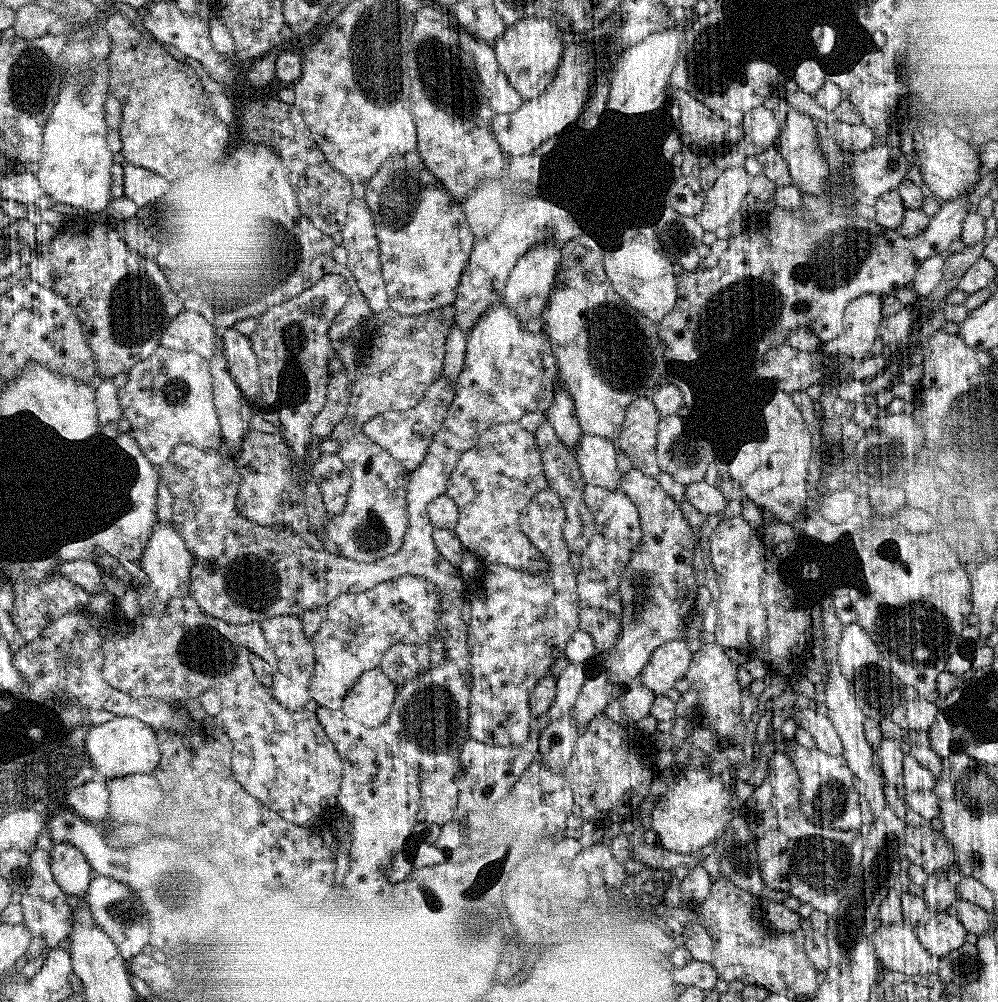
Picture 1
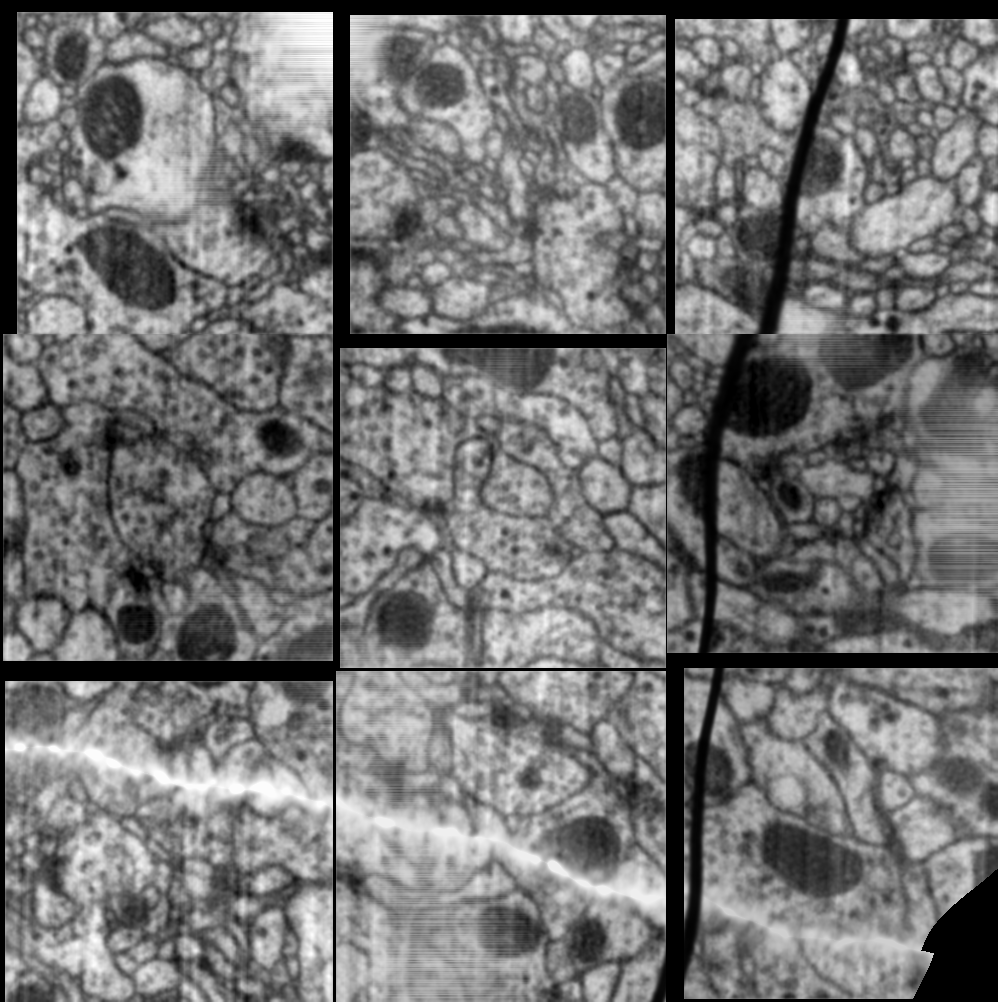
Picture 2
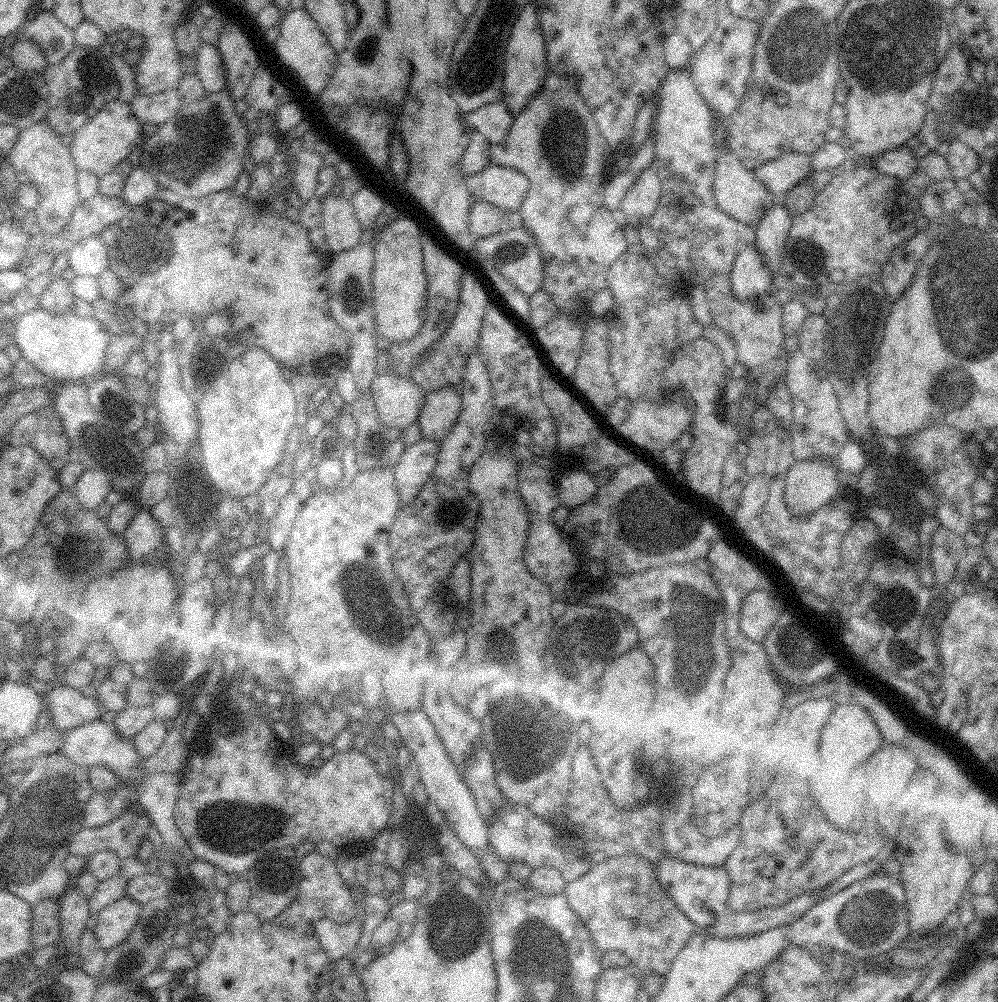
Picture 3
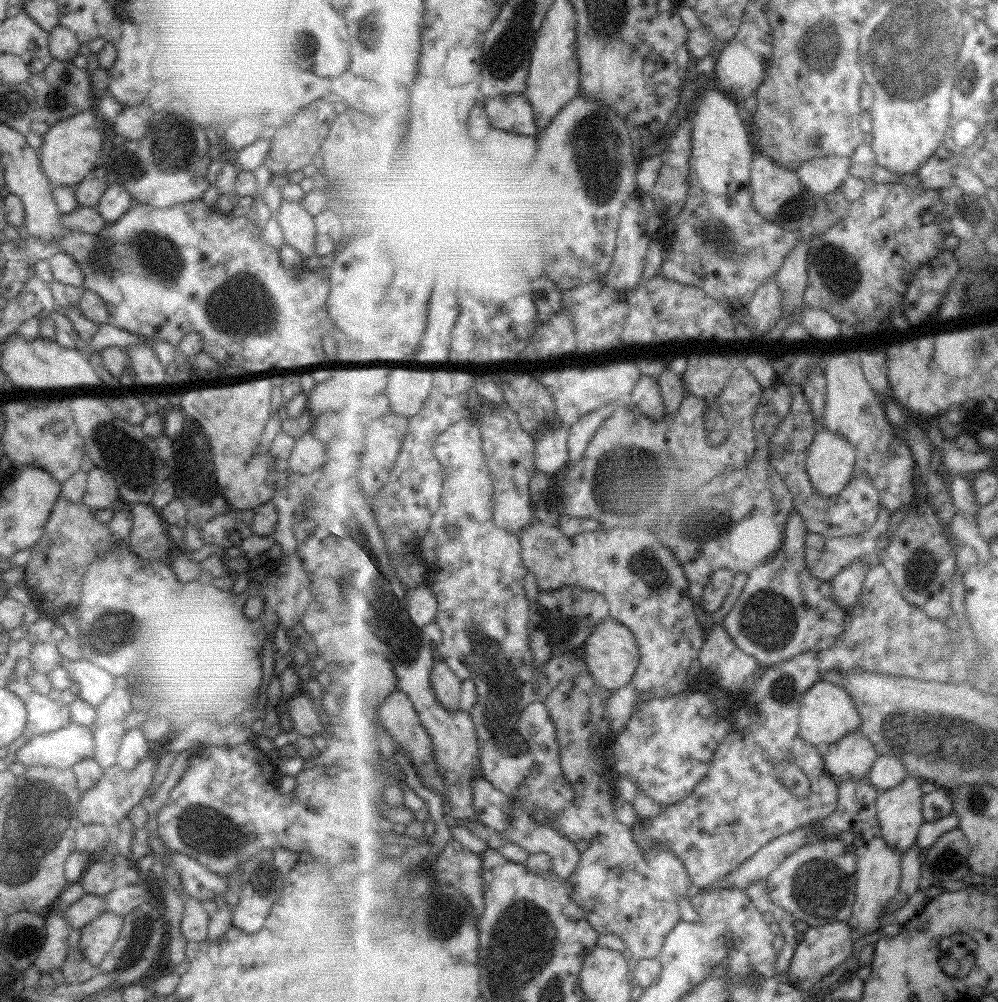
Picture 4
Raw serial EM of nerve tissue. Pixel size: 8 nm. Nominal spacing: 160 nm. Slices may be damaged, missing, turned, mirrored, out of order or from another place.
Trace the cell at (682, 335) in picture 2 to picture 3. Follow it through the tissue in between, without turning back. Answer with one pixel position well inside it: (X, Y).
(247, 411)

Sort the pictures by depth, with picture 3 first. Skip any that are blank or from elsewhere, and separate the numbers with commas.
3, 4, 2, 1

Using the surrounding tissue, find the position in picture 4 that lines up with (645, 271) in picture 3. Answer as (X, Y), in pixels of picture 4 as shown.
(667, 278)

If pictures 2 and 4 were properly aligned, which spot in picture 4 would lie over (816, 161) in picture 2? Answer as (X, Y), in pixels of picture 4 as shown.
(31, 421)

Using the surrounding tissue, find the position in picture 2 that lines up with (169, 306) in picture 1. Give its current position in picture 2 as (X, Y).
(506, 909)

